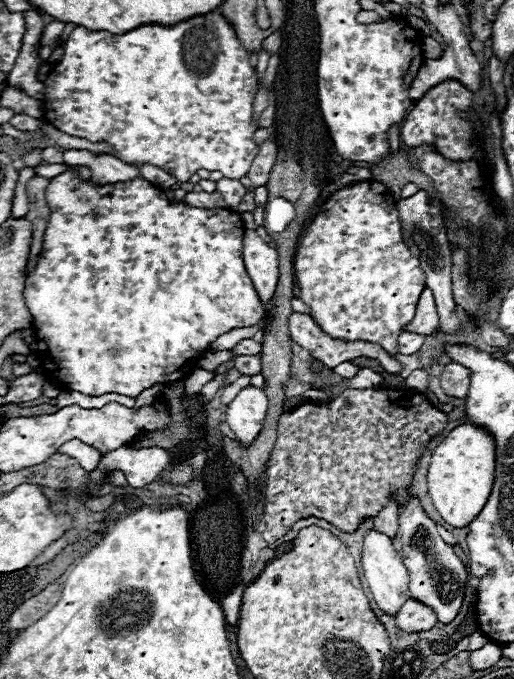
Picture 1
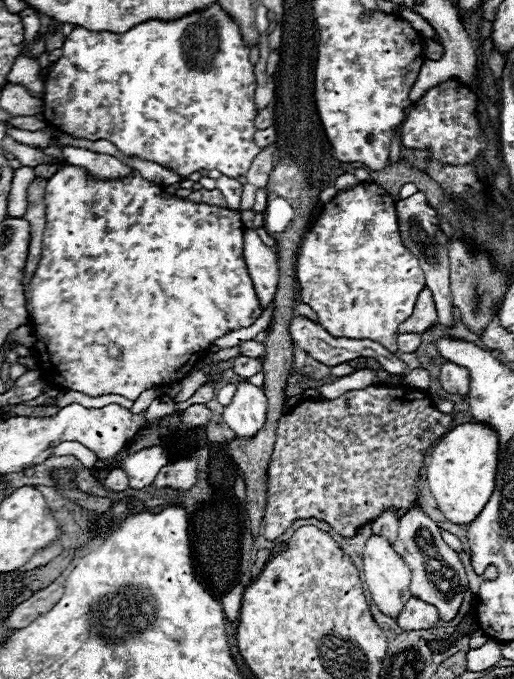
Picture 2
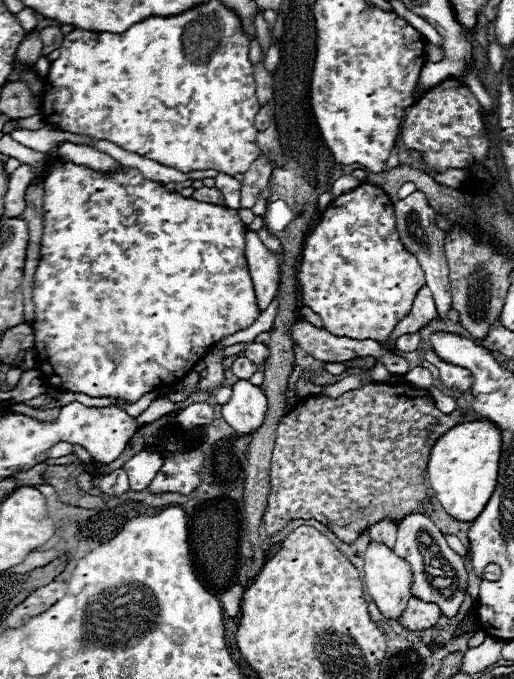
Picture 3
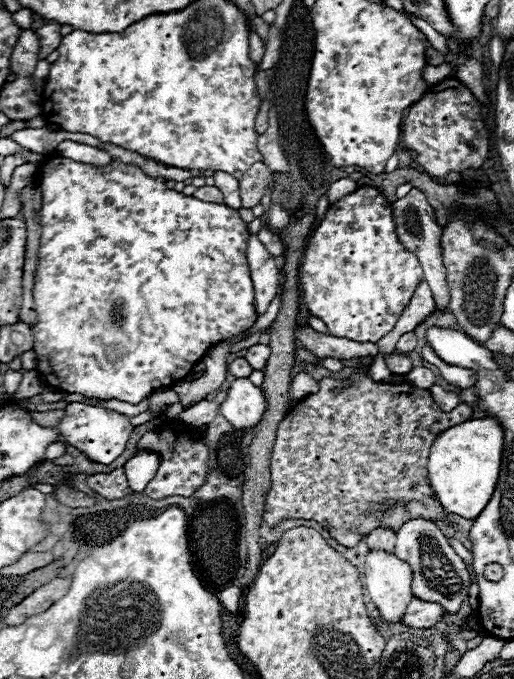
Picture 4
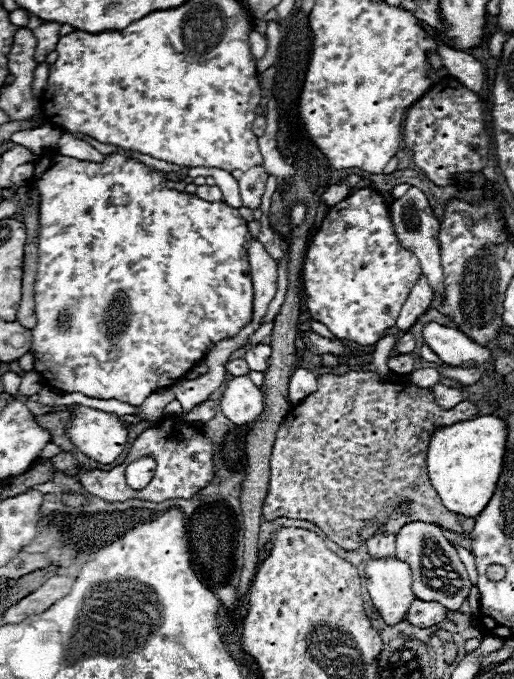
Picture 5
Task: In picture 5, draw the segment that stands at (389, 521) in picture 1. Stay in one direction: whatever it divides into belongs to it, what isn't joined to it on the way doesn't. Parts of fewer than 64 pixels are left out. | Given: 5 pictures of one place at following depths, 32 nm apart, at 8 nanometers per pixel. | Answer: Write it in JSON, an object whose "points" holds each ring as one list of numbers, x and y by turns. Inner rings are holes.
{"points":[[376,532,376,534,372,534,372,538,366,540,368,554,370,556,386,556,386,558,392,558,396,554,394,542,396,542,396,536,394,534]]}

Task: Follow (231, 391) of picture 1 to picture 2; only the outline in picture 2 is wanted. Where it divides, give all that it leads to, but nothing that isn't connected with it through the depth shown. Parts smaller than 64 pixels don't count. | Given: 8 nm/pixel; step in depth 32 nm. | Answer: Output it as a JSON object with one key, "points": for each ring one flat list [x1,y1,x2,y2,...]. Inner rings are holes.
{"points":[[240,378,238,382,228,384,228,386,222,386,222,388,218,390,218,394,216,394,216,396,218,396,218,402,220,402,222,406,226,406,226,404,234,398,234,394,236,394,236,390,238,390,238,384,240,384,240,382,248,382,248,380,246,380,246,378]]}

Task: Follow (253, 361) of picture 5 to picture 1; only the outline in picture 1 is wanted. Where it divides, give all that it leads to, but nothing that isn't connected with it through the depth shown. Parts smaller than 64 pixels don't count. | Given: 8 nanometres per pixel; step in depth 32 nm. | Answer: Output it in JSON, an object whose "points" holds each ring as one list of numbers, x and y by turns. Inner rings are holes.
{"points":[[252,338,242,340,242,342,238,342,238,344,234,346,234,352,236,352,238,356,242,356,242,354,260,354,260,350,262,350,262,346,260,346,258,342,254,342]]}

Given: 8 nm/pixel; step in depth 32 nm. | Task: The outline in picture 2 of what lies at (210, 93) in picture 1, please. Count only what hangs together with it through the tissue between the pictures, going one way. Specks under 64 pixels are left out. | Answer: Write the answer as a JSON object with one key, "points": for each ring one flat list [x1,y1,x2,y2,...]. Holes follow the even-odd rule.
{"points":[[210,6,204,12,194,12,190,16,184,16,174,22,160,22,160,20,148,20,124,34,112,34,112,32,88,32,86,28,74,28,72,34,64,40,62,46,62,58,52,64,48,78,44,82,44,118,48,124,52,124,56,130,66,132,70,136,86,138,86,140,108,140,112,142,122,154,134,156,140,160,150,160,156,162,168,170,174,170,180,174,184,180,198,170,220,170,224,176,238,178,244,176,252,164,252,160,260,154,260,148,254,144,254,92,256,92,256,76,254,76,254,66,248,60,250,50,244,46,244,40,238,32,238,26,234,20,228,18,228,14,218,6]]}

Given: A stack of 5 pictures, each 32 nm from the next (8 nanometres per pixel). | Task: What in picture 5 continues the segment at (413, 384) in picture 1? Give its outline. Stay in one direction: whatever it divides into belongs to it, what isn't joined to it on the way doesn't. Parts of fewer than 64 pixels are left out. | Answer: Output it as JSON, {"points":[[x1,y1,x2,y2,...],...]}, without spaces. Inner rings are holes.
{"points":[[418,368,408,374,408,380,420,388,432,388,436,382,440,382,440,374,434,368]]}

